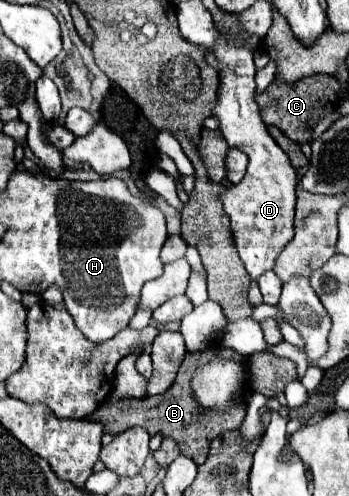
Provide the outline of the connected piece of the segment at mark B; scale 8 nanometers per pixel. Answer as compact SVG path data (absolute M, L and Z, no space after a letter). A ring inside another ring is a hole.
M214 341L208 345L210 349L204 349L204 351L198 351L198 353L186 353L180 369L178 369L178 377L174 381L174 385L162 393L162 395L154 395L154 397L146 397L146 399L124 399L120 403L104 403L98 411L94 411L92 417L88 417L90 421L100 421L104 425L104 433L122 433L130 427L144 427L150 435L156 435L162 431L164 437L172 437L180 449L182 449L182 455L190 457L194 463L202 465L208 457L208 451L210 451L210 443L220 437L222 433L226 431L232 431L232 429L238 429L244 415L246 415L246 401L244 401L244 395L240 393L240 397L224 411L204 411L198 407L196 399L192 397L192 377L194 373L204 367L206 363L214 361L214 359L242 359L248 363L248 357L236 353L234 349L228 349L228 347L222 347L220 341Z

